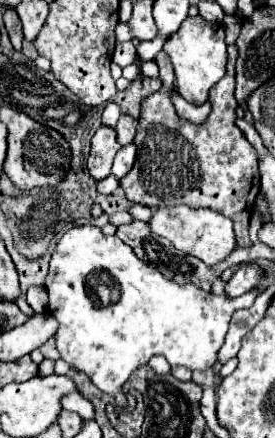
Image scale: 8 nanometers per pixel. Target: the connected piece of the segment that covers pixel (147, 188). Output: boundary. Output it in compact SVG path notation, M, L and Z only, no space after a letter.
M231 44L231 46L227 46L227 72L221 78L221 82L217 82L213 86L211 96L209 96L213 110L211 110L205 124L195 126L195 124L185 122L183 118L179 118L175 114L175 108L171 104L171 94L169 94L173 90L173 82L175 82L173 66L165 53L160 52L156 56L155 61L159 67L159 77L163 84L159 92L143 98L141 116L139 116L139 124L137 124L137 136L135 136L137 160L131 168L131 172L125 178L121 178L121 188L127 196L127 200L131 200L135 204L149 206L149 208L155 208L159 204L165 204L165 206L187 204L191 208L215 210L215 212L233 220L237 246L249 248L251 246L249 218L251 218L255 198L259 194L259 170L257 170L257 154L255 154L253 146L245 140L243 132L235 126L235 120L237 120L237 116L235 116L237 100L233 96L233 90L235 90L235 60L237 60L237 46Z

